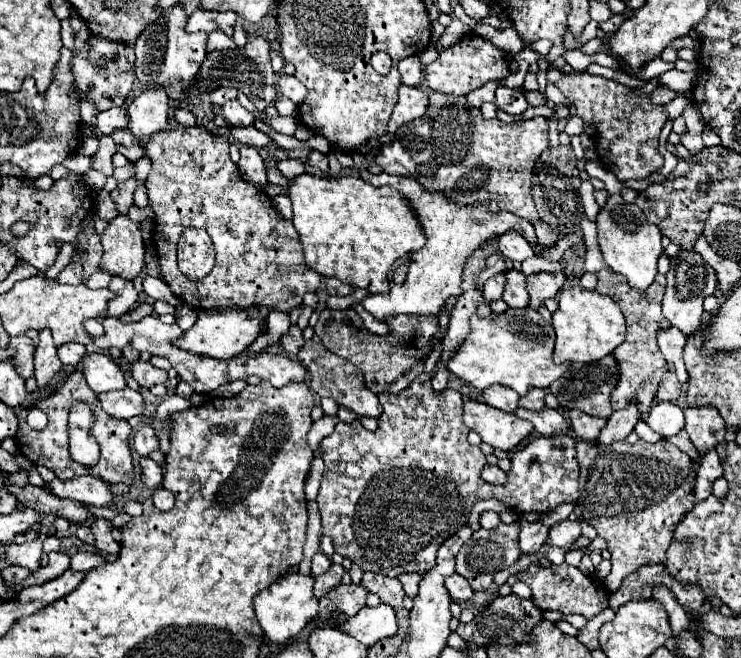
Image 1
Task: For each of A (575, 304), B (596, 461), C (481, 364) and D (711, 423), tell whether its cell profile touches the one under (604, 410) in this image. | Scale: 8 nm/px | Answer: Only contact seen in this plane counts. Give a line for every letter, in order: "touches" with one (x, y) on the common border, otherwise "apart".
A: touches (592, 361)
B: apart
C: touches (560, 377)
D: apart

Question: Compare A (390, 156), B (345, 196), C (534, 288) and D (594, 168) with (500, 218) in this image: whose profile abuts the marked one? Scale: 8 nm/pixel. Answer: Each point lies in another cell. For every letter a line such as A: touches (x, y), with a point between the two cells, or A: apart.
A: touches (431, 192)
B: touches (408, 206)
C: apart
D: apart

